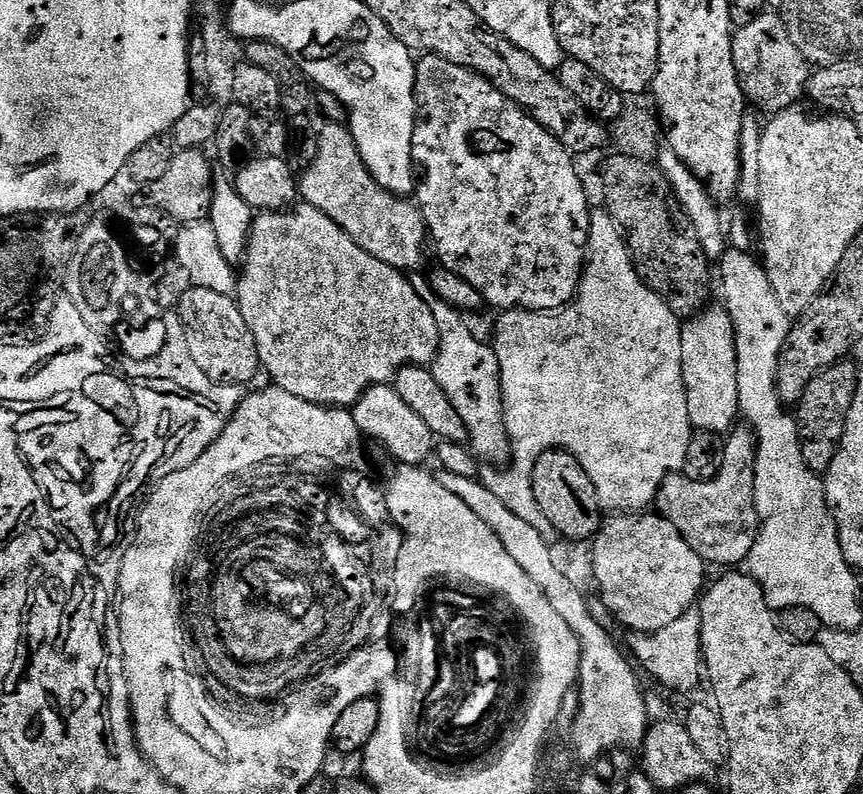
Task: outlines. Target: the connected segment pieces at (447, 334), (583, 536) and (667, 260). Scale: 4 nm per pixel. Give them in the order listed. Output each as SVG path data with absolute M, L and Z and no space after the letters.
M439 298L433 299L431 305L440 330L440 351L430 368L435 381L445 390L466 425L471 451L479 459L494 463L491 465L507 465L512 457L512 443L504 406L503 376L495 347L491 343L483 344L472 333L471 326L460 317L463 316L461 309Z
M557 450L542 454L533 472L533 490L537 505L565 541L591 540L600 531L600 495L596 492L590 474L569 452Z
M617 154L610 156L604 164L604 188L608 191L608 208L612 211L613 218L628 231L627 251L631 259L638 265L639 273L648 287L664 297L677 316L695 317L709 307L712 284L714 288L714 268L702 246L698 230L672 193L666 174L652 160L639 160L638 157Z

